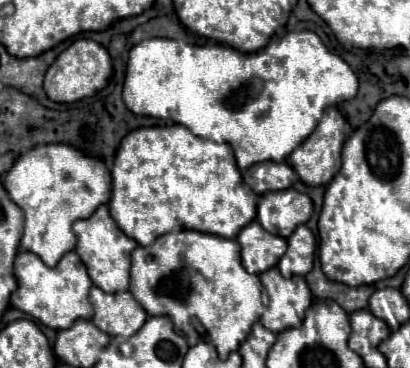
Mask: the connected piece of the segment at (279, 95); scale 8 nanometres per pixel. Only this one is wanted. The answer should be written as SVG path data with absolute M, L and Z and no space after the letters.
M300 30L272 40L266 48L254 54L242 54L240 50L216 42L192 46L184 40L168 38L142 40L128 54L122 98L134 114L172 120L186 126L194 136L230 144L238 168L246 170L252 164L266 160L284 162L292 150L312 134L324 108L354 98L356 92L358 78L352 68L340 56L328 52L314 32Z

